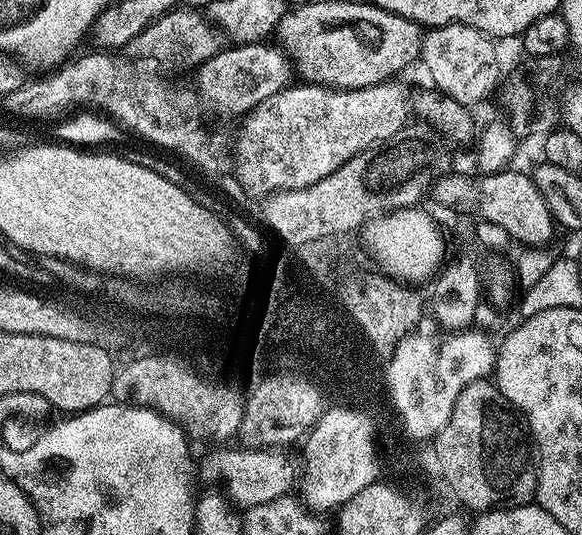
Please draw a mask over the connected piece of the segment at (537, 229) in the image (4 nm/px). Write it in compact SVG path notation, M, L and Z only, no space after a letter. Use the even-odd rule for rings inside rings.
M504 168L498 174L486 175L483 191L479 194L479 215L485 221L492 221L504 228L504 235L511 238L512 243L523 248L546 247L550 238L557 231L557 223L551 216L541 192L535 186L534 177L530 173L518 174L512 168Z

